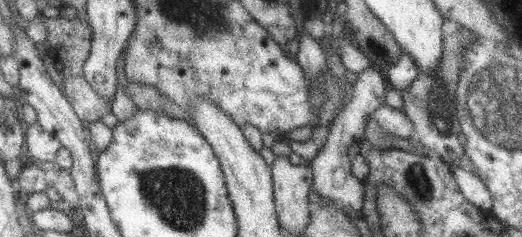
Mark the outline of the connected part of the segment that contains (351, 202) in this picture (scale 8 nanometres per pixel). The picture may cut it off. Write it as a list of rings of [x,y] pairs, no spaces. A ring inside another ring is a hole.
[[[372,65],[358,73],[358,79],[353,85],[353,98],[340,109],[334,118],[334,123],[327,135],[323,148],[311,161],[313,170],[313,190],[318,193],[321,199],[329,202],[338,203],[348,217],[364,218],[362,216],[362,197],[366,193],[366,186],[362,181],[353,177],[351,173],[351,161],[348,157],[348,148],[365,137],[365,127],[368,117],[374,111],[385,104],[386,93],[390,86],[383,80],[379,68]]]

